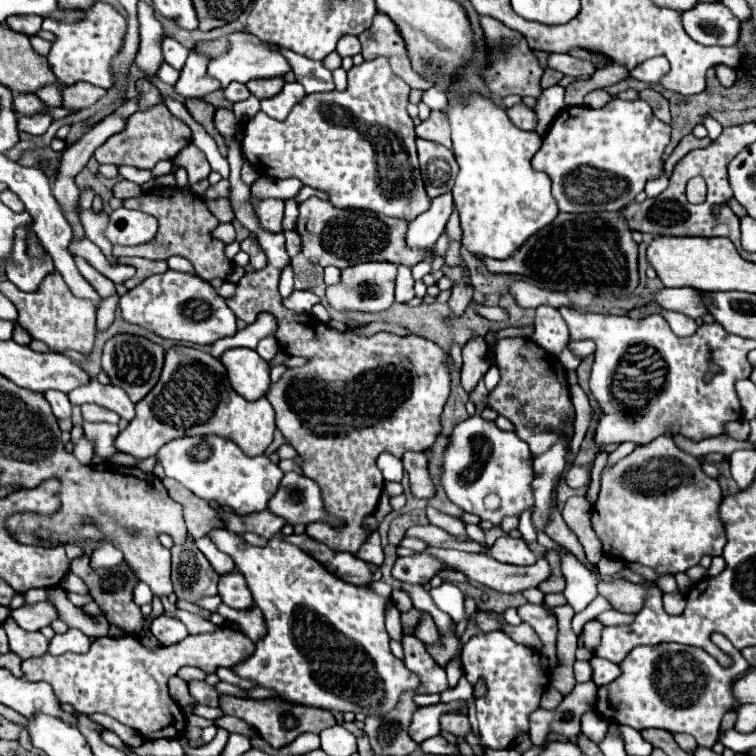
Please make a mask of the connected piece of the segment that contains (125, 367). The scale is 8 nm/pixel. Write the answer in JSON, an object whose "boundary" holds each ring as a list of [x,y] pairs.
{"boundary":[[[116,335],[104,345],[102,353],[102,369],[110,377],[112,385],[122,387],[132,403],[142,401],[150,389],[158,383],[158,377],[162,373],[164,365],[164,349],[144,337],[134,337],[134,335]]]}

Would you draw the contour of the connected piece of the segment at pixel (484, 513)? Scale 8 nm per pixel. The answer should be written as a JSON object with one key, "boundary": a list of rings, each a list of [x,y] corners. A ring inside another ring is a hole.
{"boundary":[[[474,415],[454,427],[450,447],[444,453],[442,483],[450,501],[466,513],[500,525],[506,515],[520,515],[534,505],[532,497],[532,459],[528,445],[514,431],[500,431],[494,421]]]}

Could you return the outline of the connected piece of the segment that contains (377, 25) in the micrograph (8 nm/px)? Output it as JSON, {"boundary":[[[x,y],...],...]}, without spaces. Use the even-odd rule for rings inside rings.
{"boundary":[[[384,13],[374,15],[374,23],[360,37],[362,57],[364,61],[372,61],[376,57],[386,57],[392,65],[394,75],[404,79],[412,89],[430,89],[434,83],[426,81],[418,73],[414,73],[410,65],[410,57],[406,53],[406,43],[402,43],[402,35],[390,17]]]}

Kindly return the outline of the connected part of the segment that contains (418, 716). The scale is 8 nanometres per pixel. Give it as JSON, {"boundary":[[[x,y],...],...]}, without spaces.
{"boundary":[[[454,701],[454,703],[438,703],[438,705],[430,705],[430,707],[420,707],[416,713],[414,713],[414,719],[410,723],[410,737],[420,745],[422,741],[434,737],[440,733],[440,715],[444,711],[460,711],[460,703],[462,701]]]}

